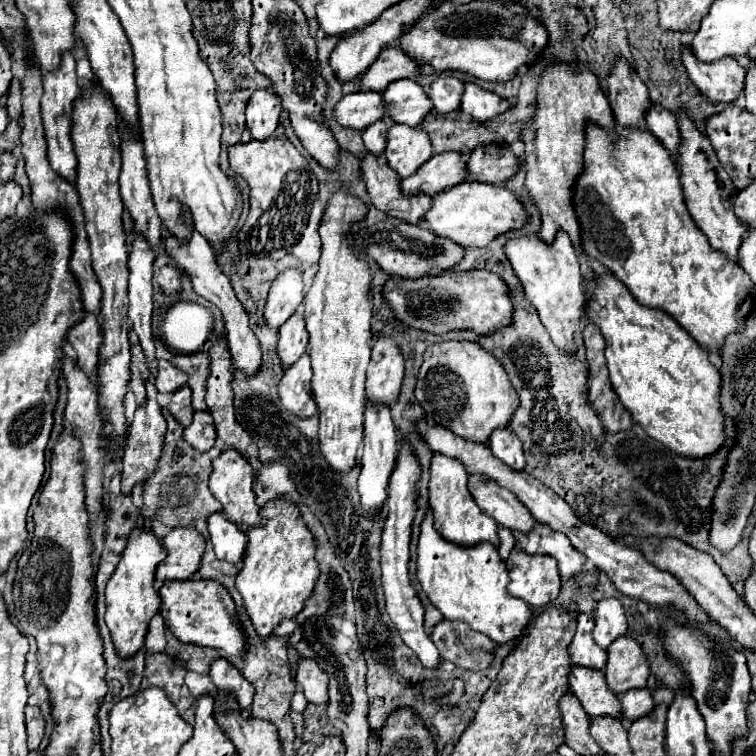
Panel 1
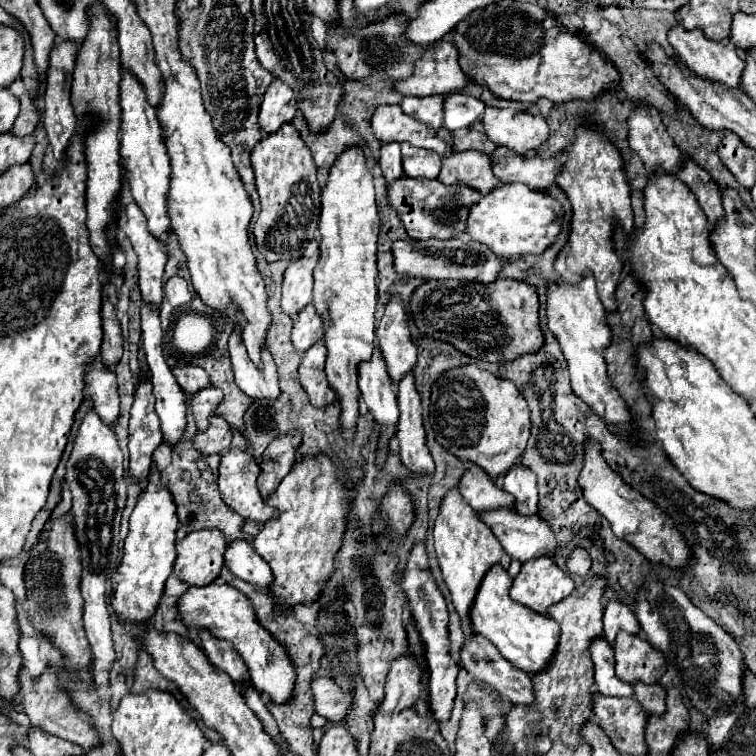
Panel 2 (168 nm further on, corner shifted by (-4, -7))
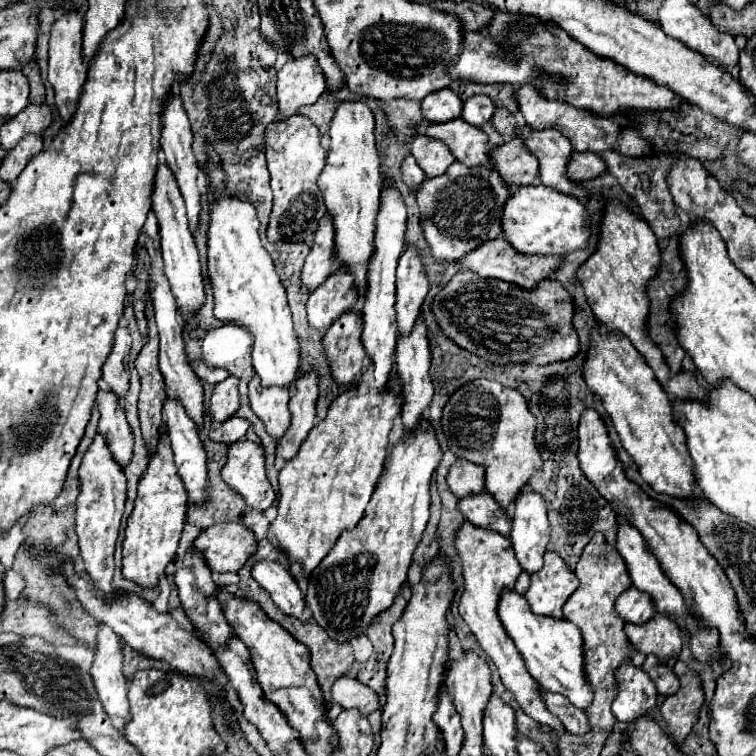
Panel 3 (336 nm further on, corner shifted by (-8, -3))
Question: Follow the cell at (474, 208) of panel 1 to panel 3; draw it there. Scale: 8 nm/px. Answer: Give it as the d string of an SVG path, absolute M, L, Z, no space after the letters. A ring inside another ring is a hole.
M521 185L511 191L503 205L501 227L507 243L519 253L527 255L567 255L575 249L583 249L589 239L589 213L579 199L565 195L547 185Z

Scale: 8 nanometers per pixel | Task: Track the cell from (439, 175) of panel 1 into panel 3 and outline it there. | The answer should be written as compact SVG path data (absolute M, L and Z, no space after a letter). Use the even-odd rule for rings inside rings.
M517 137L491 149L491 169L499 171L509 189L515 185L537 183L539 177L539 161Z

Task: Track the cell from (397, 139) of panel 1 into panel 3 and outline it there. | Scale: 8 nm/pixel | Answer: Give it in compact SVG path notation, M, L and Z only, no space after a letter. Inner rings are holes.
M415 135L411 143L411 155L417 159L419 167L427 177L437 177L447 171L447 167L455 161L453 153L439 141L425 135Z

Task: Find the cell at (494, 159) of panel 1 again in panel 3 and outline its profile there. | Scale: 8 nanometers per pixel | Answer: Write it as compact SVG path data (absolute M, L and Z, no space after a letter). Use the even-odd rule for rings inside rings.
M583 151L571 153L571 159L567 161L567 177L571 179L571 183L575 181L583 181L583 179L593 179L597 175L601 175L605 171L605 163L599 155Z

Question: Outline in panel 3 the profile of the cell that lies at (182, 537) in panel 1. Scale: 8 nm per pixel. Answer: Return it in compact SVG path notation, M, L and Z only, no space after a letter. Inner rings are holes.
M219 523L203 529L193 547L203 555L211 571L237 573L255 553L255 537L243 523Z

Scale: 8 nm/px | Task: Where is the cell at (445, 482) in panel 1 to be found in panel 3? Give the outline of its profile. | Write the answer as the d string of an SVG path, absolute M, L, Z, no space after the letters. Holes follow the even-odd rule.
M463 521L463 525L455 533L453 545L457 549L457 557L461 561L463 581L465 581L461 601L459 601L459 615L469 625L471 633L475 635L475 639L479 641L481 649L487 653L487 657L497 665L503 685L515 695L521 709L529 717L533 717L537 723L541 723L541 725L547 723L549 727L553 727L555 733L565 731L561 721L555 715L551 715L545 709L545 703L539 699L535 679L525 669L525 663L523 663L517 647L513 645L513 639L505 633L505 629L497 617L497 601L499 601L501 591L505 587L513 587L517 575L521 573L521 567L519 567L519 561L515 559L511 541L507 537L499 535L497 531L487 531L485 527L475 527L473 523Z

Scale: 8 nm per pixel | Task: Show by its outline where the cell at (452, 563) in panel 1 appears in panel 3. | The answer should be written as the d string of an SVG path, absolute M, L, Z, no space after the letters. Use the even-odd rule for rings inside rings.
M503 589L503 595L499 597L497 615L505 631L511 635L517 651L521 653L527 671L539 683L539 687L545 691L561 693L573 705L585 709L591 703L593 695L583 677L583 639L579 629L567 619L535 615L529 609L525 597L519 595L515 589Z

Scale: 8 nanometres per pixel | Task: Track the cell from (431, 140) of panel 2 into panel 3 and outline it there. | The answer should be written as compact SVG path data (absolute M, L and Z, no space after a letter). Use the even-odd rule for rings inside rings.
M463 119L429 123L427 127L423 127L423 135L443 141L451 149L455 159L467 167L489 165L487 153L491 145L487 143L487 135L481 129L467 125Z

